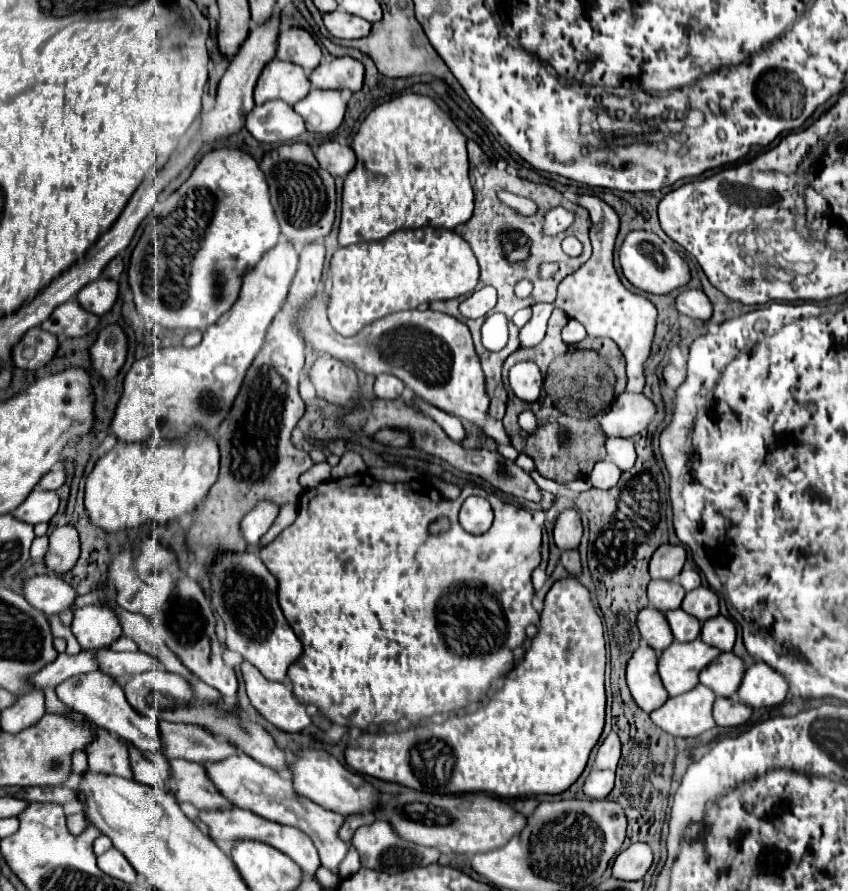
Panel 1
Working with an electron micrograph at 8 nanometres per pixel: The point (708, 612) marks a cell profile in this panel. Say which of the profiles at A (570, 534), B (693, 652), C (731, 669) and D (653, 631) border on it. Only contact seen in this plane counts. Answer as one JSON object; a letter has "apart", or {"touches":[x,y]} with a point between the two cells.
{"A":"apart","B":"apart","C":"apart","D":"apart"}

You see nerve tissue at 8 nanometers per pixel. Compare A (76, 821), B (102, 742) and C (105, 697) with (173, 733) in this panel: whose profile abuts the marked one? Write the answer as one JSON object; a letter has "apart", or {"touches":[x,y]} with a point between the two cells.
{"A":"apart","B":"apart","C":{"touches":[159,737]}}

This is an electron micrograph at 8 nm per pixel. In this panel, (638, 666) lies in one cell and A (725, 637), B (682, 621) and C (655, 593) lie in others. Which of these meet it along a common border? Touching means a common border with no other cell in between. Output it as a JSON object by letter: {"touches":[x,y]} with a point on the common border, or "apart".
{"A":"apart","B":"apart","C":"apart"}

